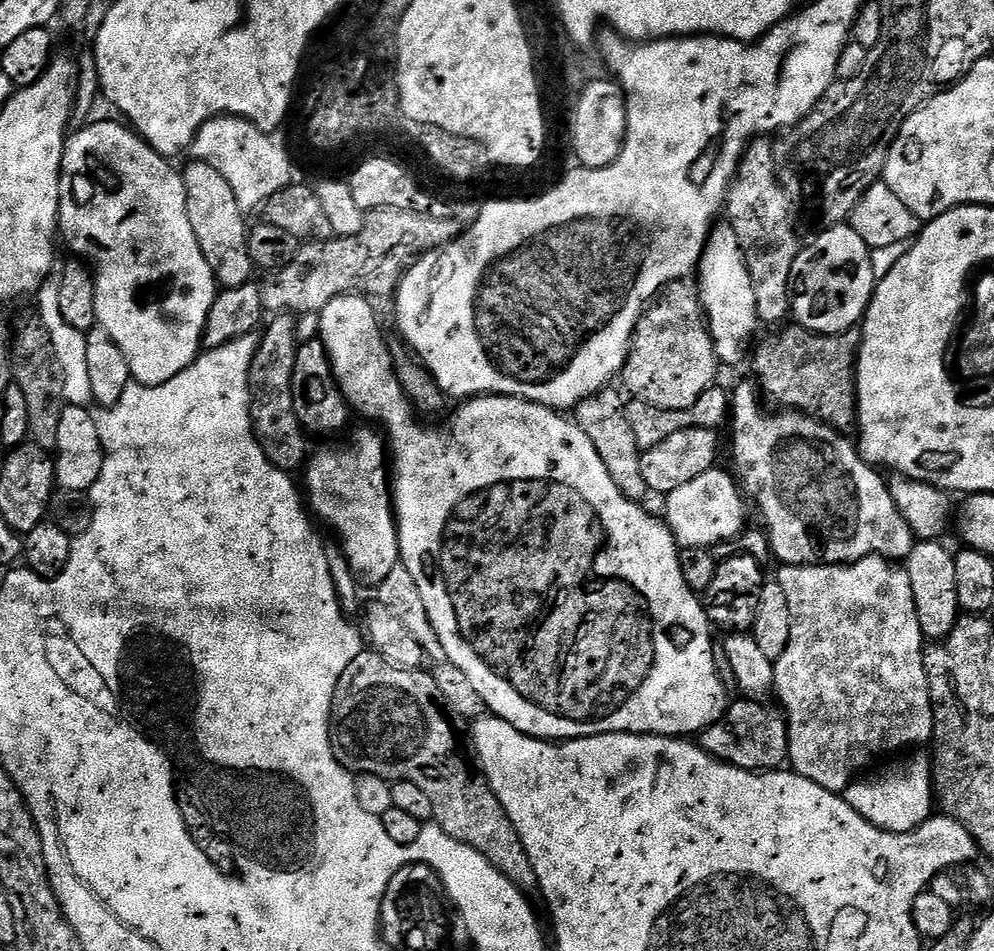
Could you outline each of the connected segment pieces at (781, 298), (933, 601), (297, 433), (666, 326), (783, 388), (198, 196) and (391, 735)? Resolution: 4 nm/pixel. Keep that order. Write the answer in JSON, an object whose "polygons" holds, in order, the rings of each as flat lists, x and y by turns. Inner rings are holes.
{"polygons":[[[757,138,749,143,726,201,726,220,741,244,745,264,753,279,757,314,765,325,776,324,788,316,788,283,800,252,791,224,794,204,776,174,772,145,773,141,768,138]],[[935,540,918,542,912,547,912,553,908,555,906,561,910,586,914,590,914,606,918,614,920,629,932,642,939,642,948,636,962,615,958,602,958,582,954,582,956,558,951,551,948,553,942,545,943,543]],[[276,314,267,321,266,327,260,336,260,344,256,347,254,354,254,362,250,362,250,374,248,381,250,382,250,414,252,415,252,432,256,436,256,441,262,446,262,450,266,454,266,458,274,466,278,466,284,472,296,474,296,471,305,467,306,461,309,459,308,440,304,428,298,422,298,414,294,414,294,390,292,383,294,382,294,358,298,358,298,350,301,341,296,340,296,320,297,317,292,314]],[[685,278,670,282,638,322,622,381,628,387,629,397,662,410,686,410,717,383,716,367,720,368,721,364,706,319,700,285,695,279]],[[859,327,848,328,844,332,829,336,815,330,807,332,804,328,788,328,785,332,780,332,777,336,762,341,760,349,755,349,756,361,753,362,752,368,760,375,758,388,763,399,777,409,806,412,810,416,819,418,823,424,835,428,837,432,851,433,851,428,853,431,858,424,856,418,856,357,860,354,861,335]],[[193,159,189,163,182,168,182,175,186,186,186,214,190,214,194,238,198,238,198,246,202,246,202,254,206,262,210,262,210,270,221,289,247,284,253,279,254,265,248,249,246,224,244,228,246,212,218,170,200,160]],[[362,650,350,666,346,666,346,674,338,682,332,699,332,713,328,723,330,742,334,750,334,758,349,772,374,774,383,780,395,782,405,780,414,782,423,790,434,806,432,820,456,844,465,844,475,848,478,854,487,858,495,871,502,873,510,883,521,890,537,887,534,866,530,866,530,858,522,846,522,838,518,838,518,830,514,830,514,822,502,810,502,802,488,785,488,780,480,771,470,747,469,721,456,716,454,710,446,703,442,690,438,690,438,682,434,682,431,671,414,668,400,668,392,664,375,650]]]}

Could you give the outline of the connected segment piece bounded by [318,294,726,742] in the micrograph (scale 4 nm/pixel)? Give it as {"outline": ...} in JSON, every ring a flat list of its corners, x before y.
{"outline":[[349,294,347,296,339,296,334,298,334,302,330,302,318,314,320,320,320,332,318,338,326,346,328,357,332,363,332,369,336,375,338,386,342,390,342,394,348,399,349,409,353,413,356,412,360,416,365,416,365,421,371,422,373,425,379,426,382,429,383,435,386,437,386,448,390,453,390,491,392,494,392,506,396,513,396,533,398,534,398,542,400,543,400,564,406,570,410,570,410,578,414,578,414,586,418,586,418,594,422,594,422,606,426,606,426,614,432,623,431,635,436,636,435,643,444,651,447,663,458,666,458,670,462,670,462,674,466,674,466,678,470,678,470,682,474,685,474,690,482,698,485,709,493,716,500,716,506,722,510,722,510,726,514,726,514,730,518,730,527,736,536,736,539,740,550,740,553,742,563,742,565,740,577,740,579,736,601,736,607,732,639,732,646,736,670,736,673,738,688,738,693,734,699,734,708,728,714,722,724,719,726,715,726,699,724,700,724,684,720,681,720,676,716,673,716,656,712,653,712,632,714,633,713,625,708,619,708,613,704,610,701,597,697,593,690,590,690,586,686,586,686,578,682,578,682,566,680,565,680,548,677,540,673,536,671,529,663,519,658,515,651,516,635,500,628,500,626,494,622,494,622,490,618,490,618,486,614,486,614,478,610,478,610,470,606,470,606,466,602,462,602,458,598,458,598,450,594,450,594,442,590,442,590,438,586,438,586,434,582,434,582,430,571,419,568,420,567,415,561,414,555,408,547,408,541,404,535,404,529,400,523,400,517,396,474,396,463,401,464,404,452,417,449,418,448,424,444,424,441,428,427,428,424,424,419,424,418,413,412,407,412,402,402,390,402,386,396,377,394,370,394,362,392,355,388,349,388,340,384,332,380,329,380,320,376,317,376,312,372,309,373,301,365,298,360,294]]}

